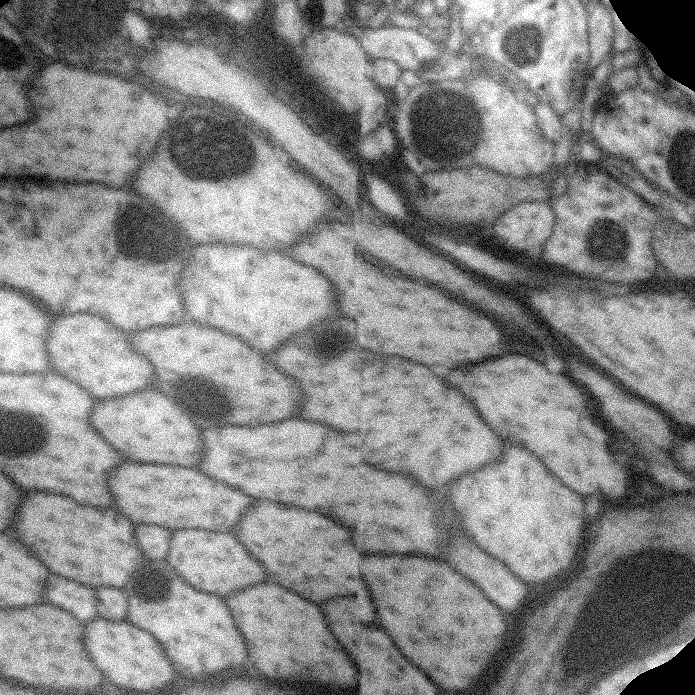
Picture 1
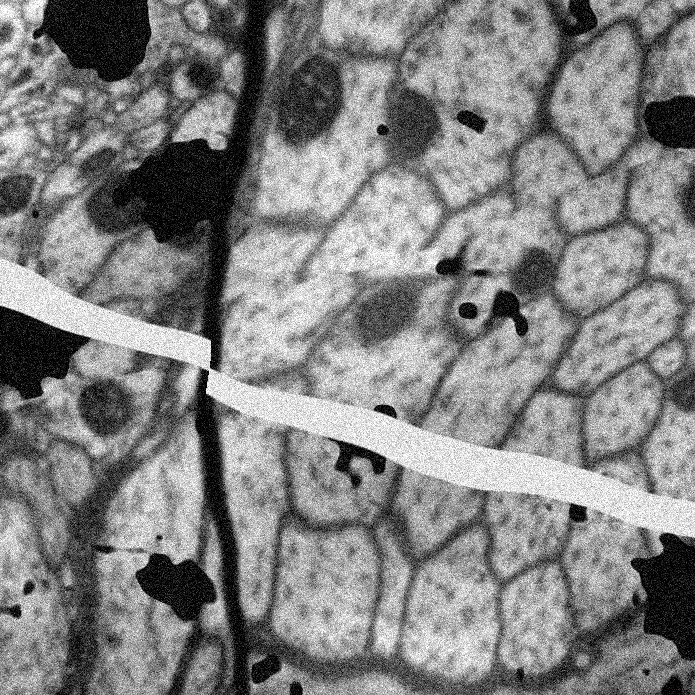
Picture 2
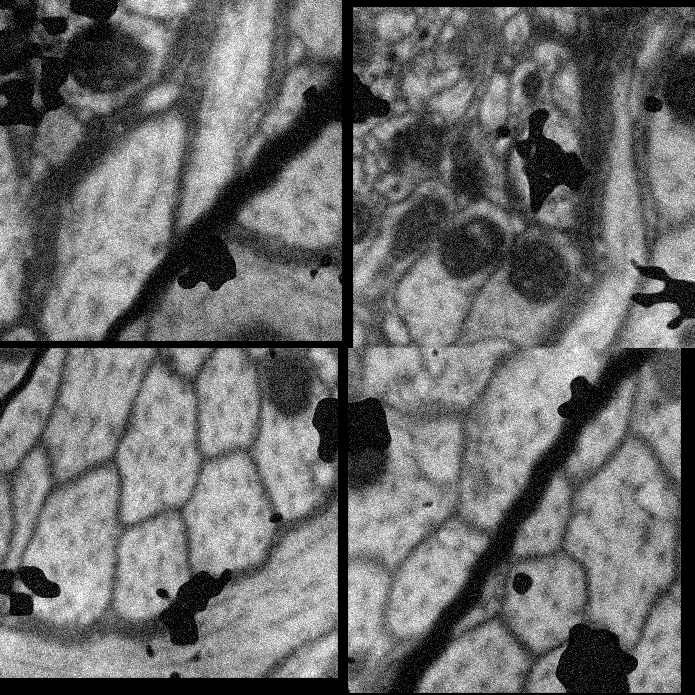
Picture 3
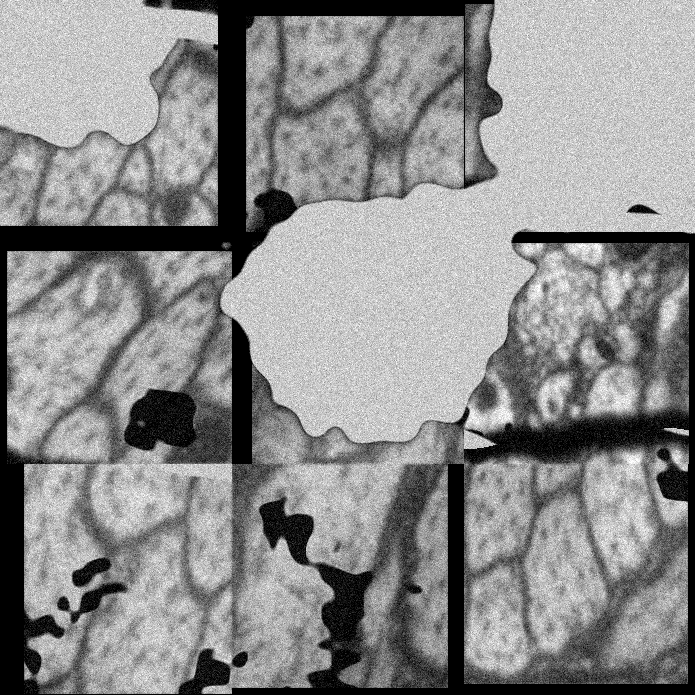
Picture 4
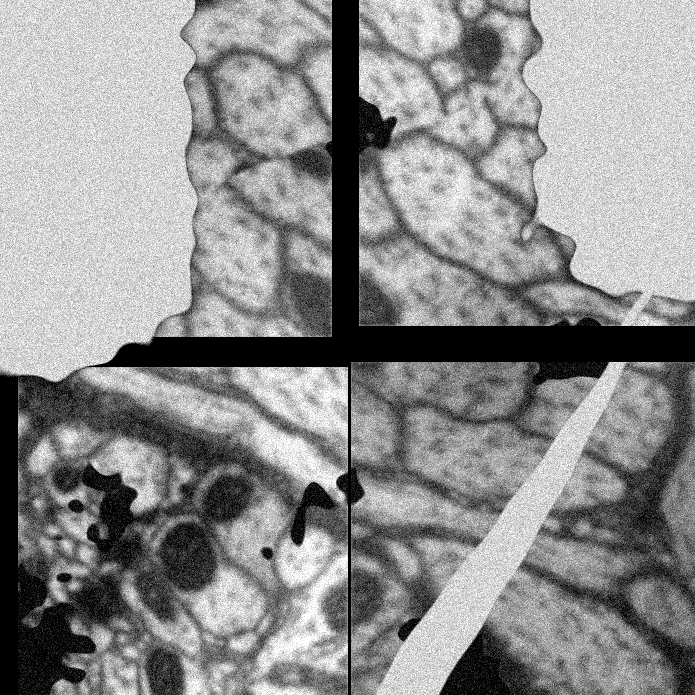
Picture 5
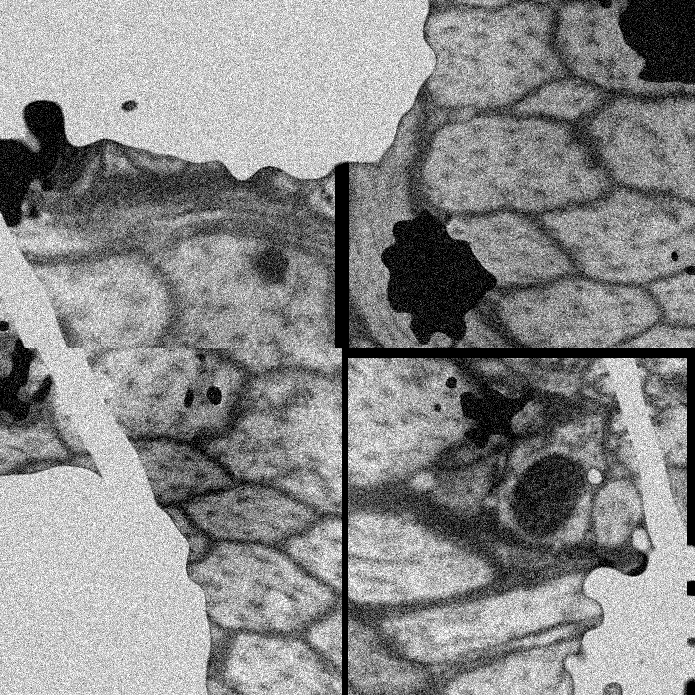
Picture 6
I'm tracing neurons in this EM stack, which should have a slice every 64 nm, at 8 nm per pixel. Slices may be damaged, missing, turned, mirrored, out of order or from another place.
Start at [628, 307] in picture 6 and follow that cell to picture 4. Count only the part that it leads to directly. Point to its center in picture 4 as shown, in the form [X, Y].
[564, 582]

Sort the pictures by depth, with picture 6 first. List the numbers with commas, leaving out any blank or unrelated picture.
6, 3, 5, 2, 1, 4

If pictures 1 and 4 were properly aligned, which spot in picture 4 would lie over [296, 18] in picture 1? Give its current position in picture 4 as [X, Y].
[624, 346]

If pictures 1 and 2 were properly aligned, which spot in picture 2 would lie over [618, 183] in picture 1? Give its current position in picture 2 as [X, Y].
[7, 393]

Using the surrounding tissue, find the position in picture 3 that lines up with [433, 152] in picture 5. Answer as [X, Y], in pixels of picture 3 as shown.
[508, 680]

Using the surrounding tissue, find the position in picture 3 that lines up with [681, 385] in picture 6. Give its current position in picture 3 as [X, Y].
[373, 286]

